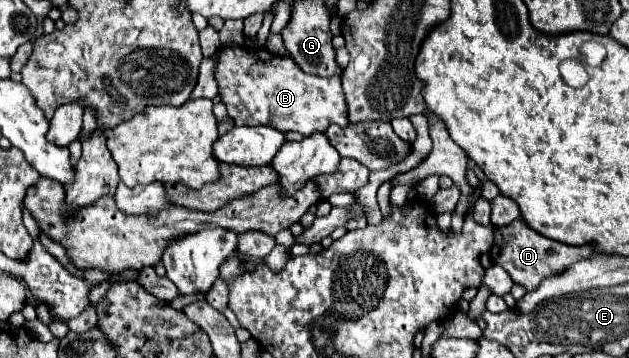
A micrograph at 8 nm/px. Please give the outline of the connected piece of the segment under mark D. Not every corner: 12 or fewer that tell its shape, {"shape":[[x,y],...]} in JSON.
{"shape":[[522,219],[494,229],[492,261],[526,291],[596,251]]}

